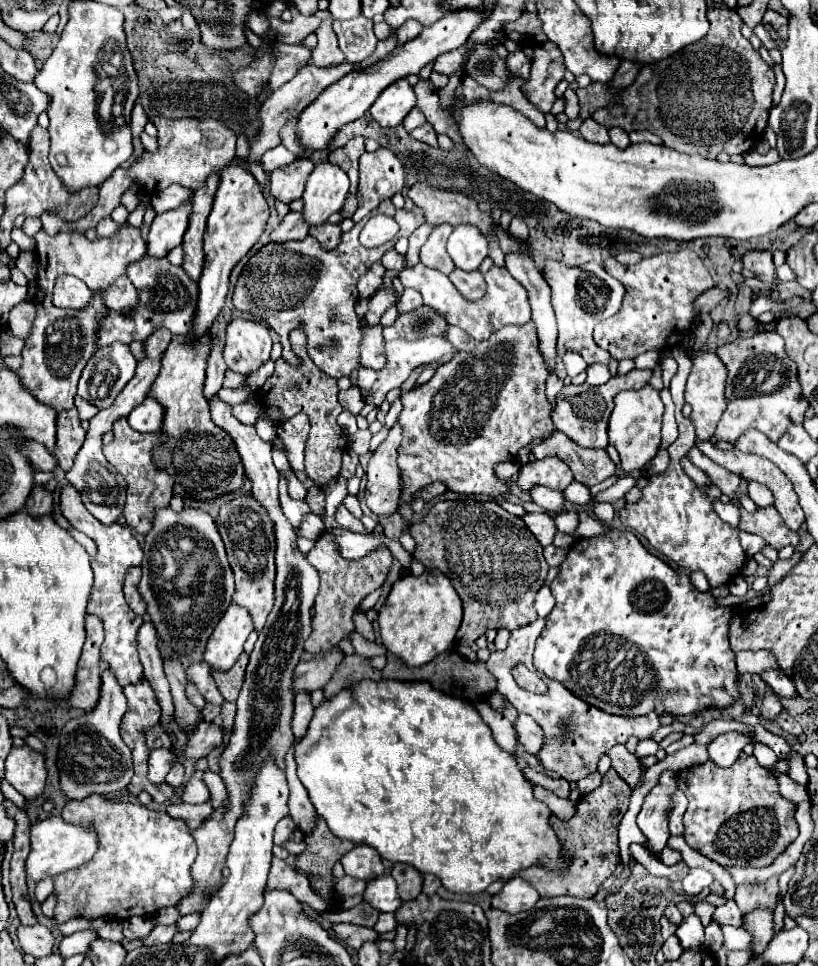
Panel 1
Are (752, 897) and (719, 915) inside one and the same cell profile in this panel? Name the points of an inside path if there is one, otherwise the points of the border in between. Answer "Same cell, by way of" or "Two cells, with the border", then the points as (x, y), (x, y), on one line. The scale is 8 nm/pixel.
Two cells, with the border (734, 899), (736, 901), (736, 904), (738, 905), (738, 908), (740, 909), (741, 915), (744, 916)

